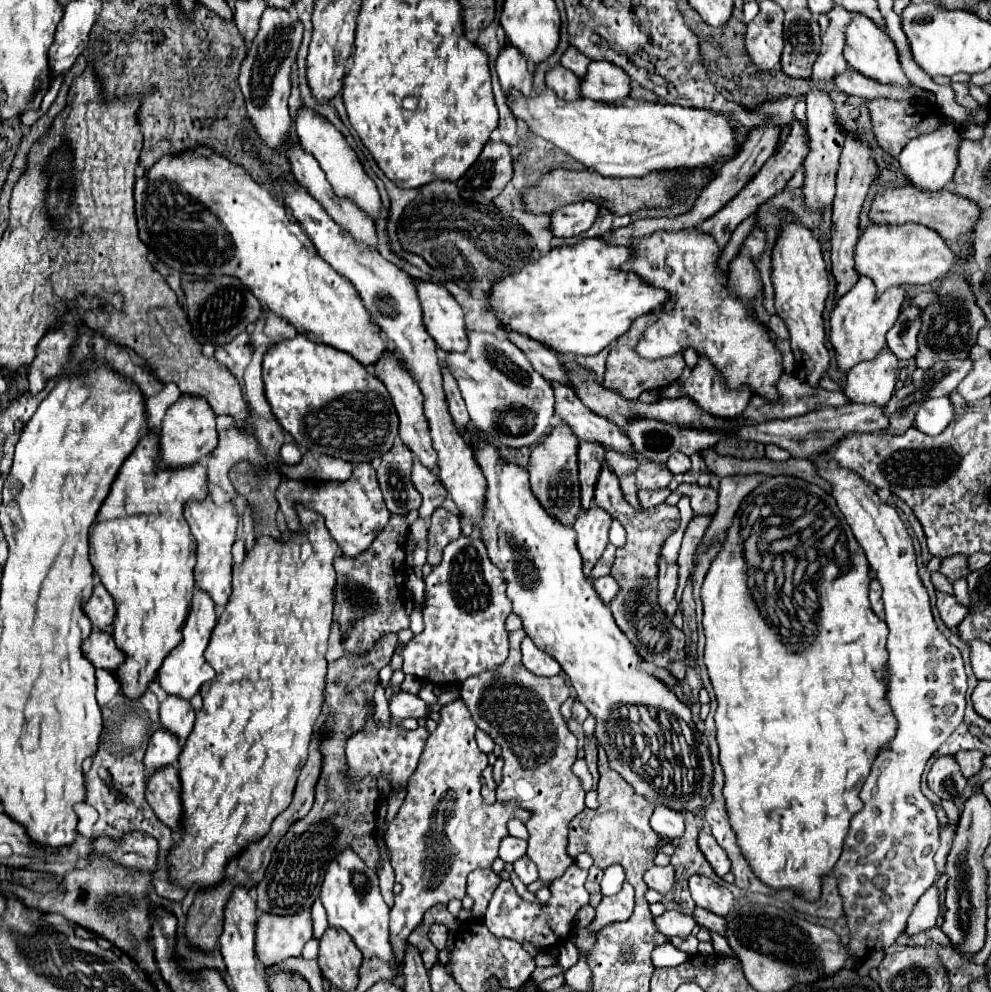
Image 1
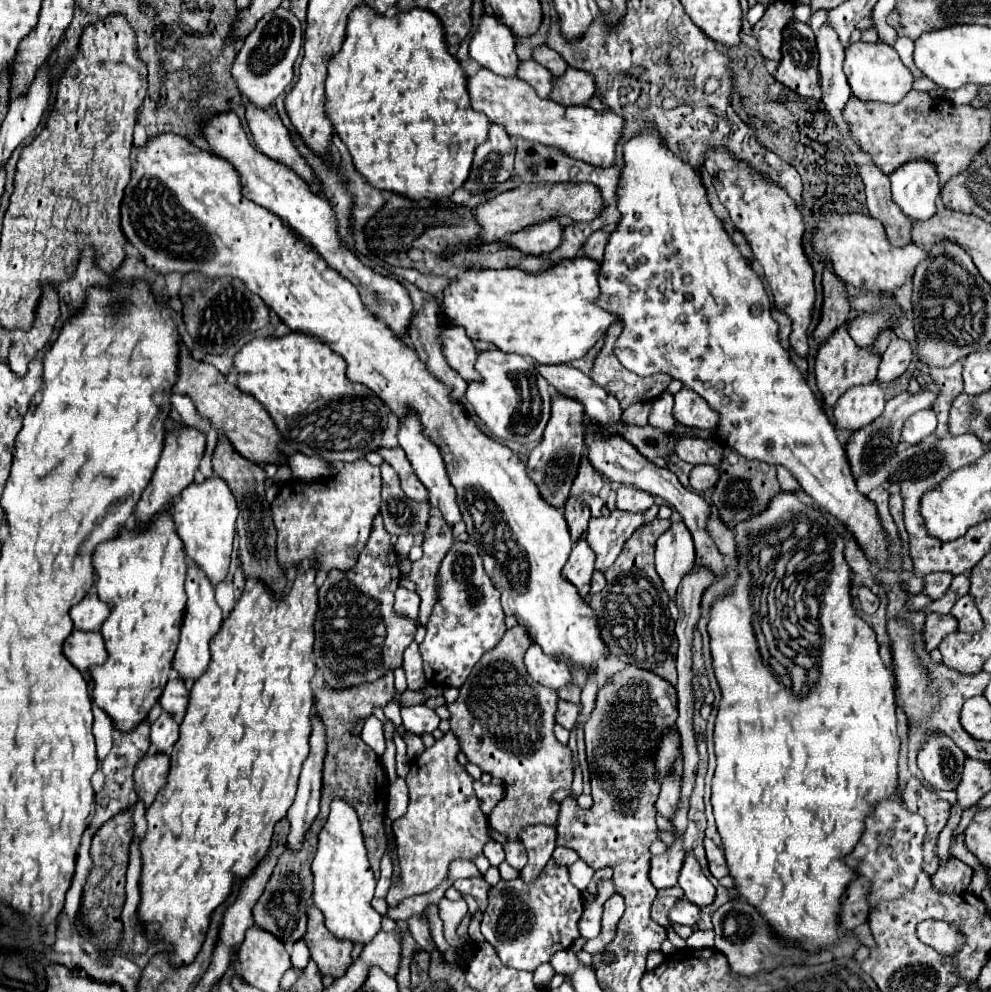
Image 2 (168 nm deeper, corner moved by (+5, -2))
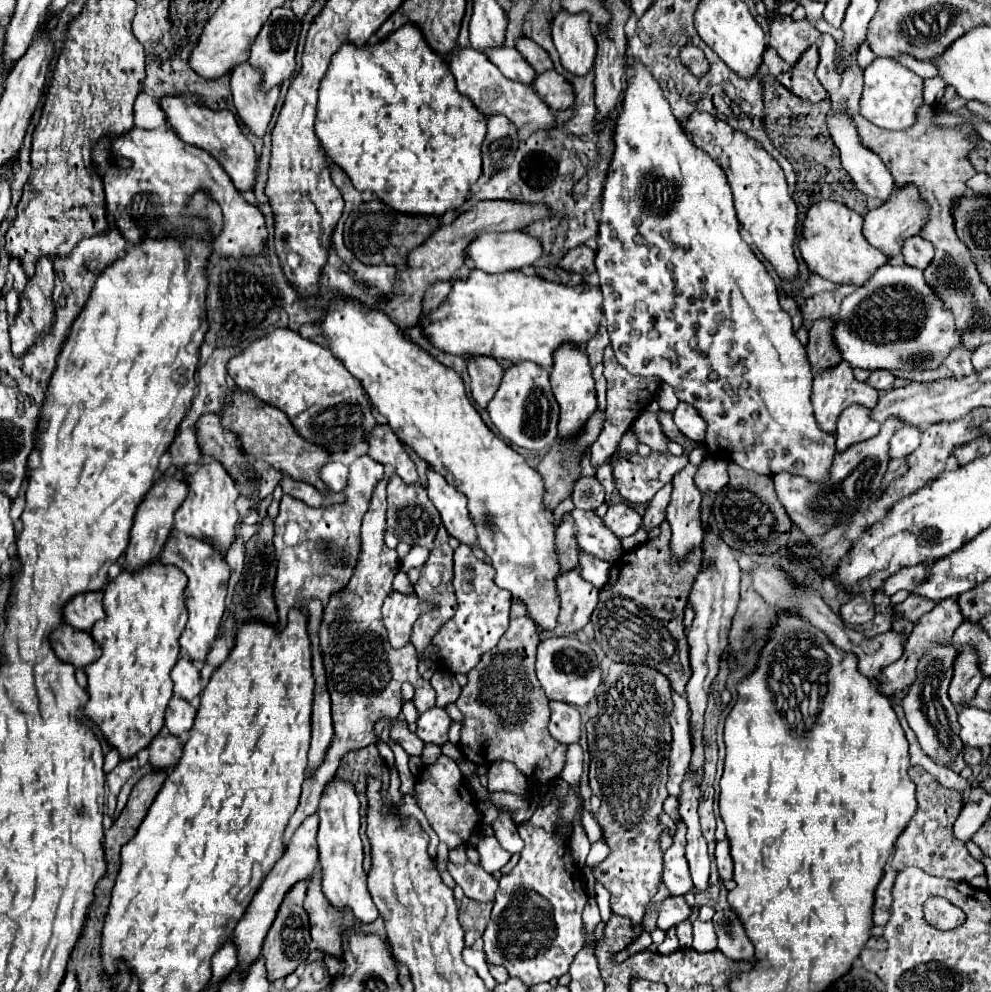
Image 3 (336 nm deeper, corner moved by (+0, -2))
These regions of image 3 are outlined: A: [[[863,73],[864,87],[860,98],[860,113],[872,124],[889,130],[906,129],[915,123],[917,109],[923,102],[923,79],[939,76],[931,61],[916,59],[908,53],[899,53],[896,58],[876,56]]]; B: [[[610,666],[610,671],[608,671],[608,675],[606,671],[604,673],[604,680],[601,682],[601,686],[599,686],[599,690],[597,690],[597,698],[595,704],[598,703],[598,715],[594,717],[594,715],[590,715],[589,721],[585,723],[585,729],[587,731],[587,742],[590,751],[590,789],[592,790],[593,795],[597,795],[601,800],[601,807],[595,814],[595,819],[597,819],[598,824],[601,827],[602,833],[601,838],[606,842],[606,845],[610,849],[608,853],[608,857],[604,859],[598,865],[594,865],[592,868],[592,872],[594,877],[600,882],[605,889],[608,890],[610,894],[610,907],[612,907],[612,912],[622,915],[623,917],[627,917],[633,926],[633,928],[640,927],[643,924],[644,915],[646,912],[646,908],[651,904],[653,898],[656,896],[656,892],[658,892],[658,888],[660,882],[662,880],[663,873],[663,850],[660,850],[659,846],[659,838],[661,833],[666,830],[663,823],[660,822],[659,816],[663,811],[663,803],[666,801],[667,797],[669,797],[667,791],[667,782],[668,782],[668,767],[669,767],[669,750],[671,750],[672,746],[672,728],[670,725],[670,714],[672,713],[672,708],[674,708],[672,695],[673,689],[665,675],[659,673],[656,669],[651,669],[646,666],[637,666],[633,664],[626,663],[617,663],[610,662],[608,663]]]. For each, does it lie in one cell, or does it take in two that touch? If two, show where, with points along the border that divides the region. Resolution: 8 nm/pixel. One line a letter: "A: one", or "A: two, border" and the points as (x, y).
A: two, border (895, 58), (896, 61), (912, 70), (922, 80)
B: one

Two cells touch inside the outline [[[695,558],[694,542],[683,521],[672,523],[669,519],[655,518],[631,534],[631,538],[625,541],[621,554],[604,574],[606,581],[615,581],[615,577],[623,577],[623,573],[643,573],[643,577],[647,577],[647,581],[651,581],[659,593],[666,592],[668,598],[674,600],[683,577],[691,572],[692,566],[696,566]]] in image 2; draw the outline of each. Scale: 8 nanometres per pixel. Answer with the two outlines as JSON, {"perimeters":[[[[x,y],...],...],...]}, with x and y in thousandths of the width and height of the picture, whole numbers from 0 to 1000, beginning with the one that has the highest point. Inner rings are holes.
{"perimeters":[[[[661,522],[655,528],[645,530],[631,545],[619,570],[609,576],[612,586],[621,586],[621,582],[629,582],[629,578],[649,578],[649,582],[653,582],[653,586],[657,586],[665,598],[670,598],[669,587],[661,574],[660,557],[663,543],[676,529],[678,526],[675,523]]],[[[681,525],[662,545],[660,569],[670,597],[680,605],[683,593],[698,575],[701,569],[702,555],[700,546],[689,525]]]]}

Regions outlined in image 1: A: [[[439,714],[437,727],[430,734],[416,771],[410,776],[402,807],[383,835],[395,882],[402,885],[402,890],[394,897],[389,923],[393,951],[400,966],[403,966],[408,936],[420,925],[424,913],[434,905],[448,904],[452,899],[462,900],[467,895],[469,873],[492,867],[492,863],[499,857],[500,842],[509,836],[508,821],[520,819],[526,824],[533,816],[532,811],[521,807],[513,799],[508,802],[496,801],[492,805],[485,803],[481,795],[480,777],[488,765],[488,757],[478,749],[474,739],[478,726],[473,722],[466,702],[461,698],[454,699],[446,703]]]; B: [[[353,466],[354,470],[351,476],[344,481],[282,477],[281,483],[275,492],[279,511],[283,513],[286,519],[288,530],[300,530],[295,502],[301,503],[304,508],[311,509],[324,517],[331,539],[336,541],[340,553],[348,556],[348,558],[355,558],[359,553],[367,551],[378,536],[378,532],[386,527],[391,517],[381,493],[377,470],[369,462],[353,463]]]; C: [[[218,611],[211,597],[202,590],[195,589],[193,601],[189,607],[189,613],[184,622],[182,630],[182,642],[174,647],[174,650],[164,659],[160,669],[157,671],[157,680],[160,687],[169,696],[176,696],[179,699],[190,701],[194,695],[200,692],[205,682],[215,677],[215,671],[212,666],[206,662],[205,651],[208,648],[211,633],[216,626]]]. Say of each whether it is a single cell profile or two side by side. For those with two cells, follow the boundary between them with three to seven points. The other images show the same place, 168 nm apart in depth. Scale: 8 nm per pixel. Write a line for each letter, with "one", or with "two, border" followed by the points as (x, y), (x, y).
A: one
B: one
C: one

